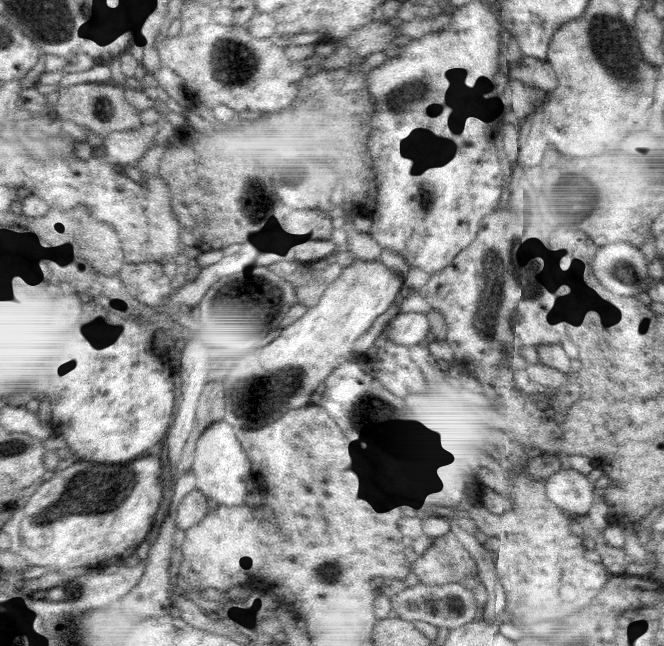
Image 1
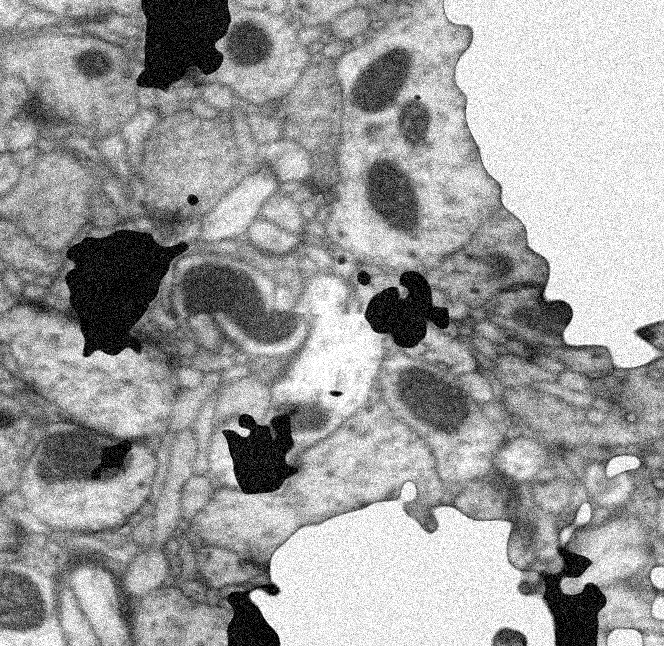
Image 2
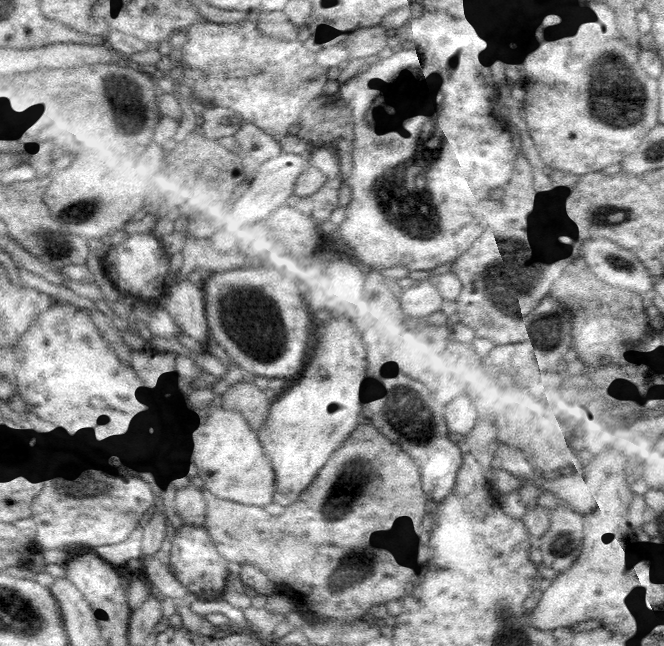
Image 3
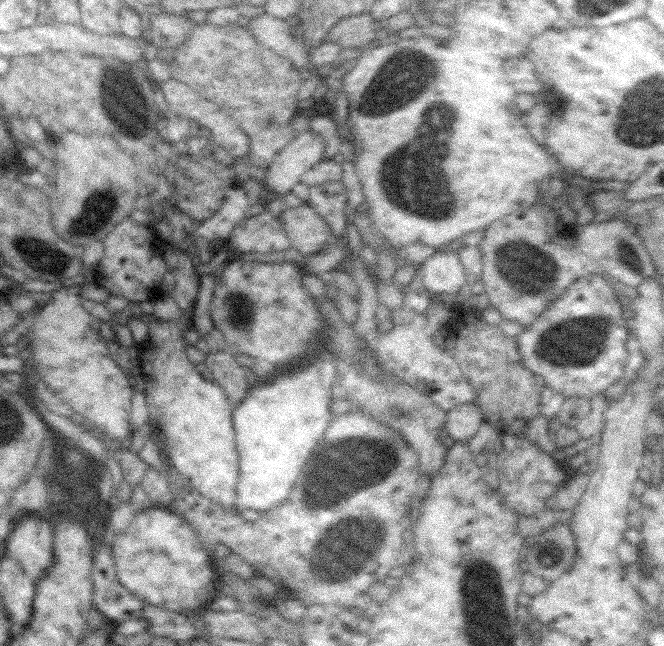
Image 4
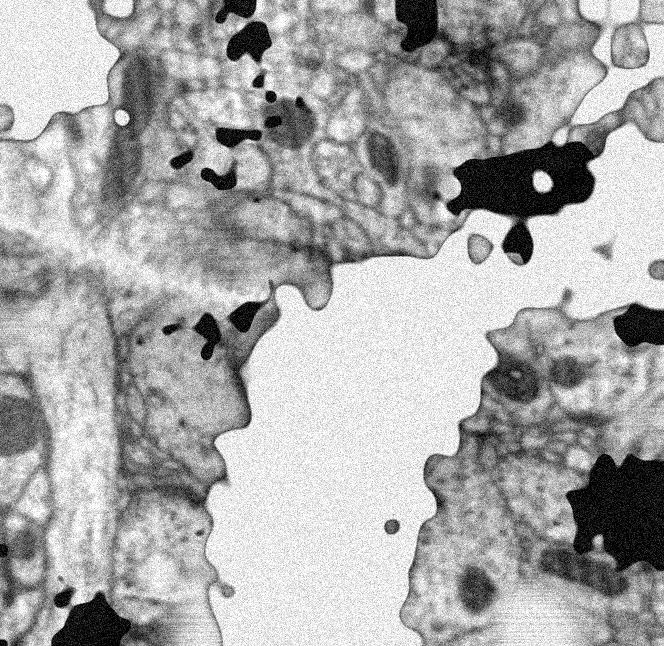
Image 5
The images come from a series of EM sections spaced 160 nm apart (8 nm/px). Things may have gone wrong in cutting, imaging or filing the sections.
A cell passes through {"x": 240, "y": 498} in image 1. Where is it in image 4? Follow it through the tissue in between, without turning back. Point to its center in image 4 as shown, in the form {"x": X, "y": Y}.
{"x": 192, "y": 422}

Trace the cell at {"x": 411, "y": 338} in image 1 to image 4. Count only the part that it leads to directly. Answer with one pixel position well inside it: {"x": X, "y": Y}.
{"x": 445, "y": 271}

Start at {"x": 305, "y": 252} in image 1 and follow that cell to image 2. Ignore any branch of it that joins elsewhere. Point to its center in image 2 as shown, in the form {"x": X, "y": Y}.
{"x": 262, "y": 234}

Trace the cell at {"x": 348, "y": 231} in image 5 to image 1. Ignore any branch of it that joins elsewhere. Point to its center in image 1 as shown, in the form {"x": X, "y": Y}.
{"x": 306, "y": 225}

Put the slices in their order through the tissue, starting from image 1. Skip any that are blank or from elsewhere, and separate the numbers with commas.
1, 2, 3, 4, 5

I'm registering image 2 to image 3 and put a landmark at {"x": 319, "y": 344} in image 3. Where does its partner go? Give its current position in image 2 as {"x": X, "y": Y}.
{"x": 331, "y": 327}

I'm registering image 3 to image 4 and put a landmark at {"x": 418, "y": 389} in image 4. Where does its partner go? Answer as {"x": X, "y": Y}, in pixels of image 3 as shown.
{"x": 421, "y": 391}

